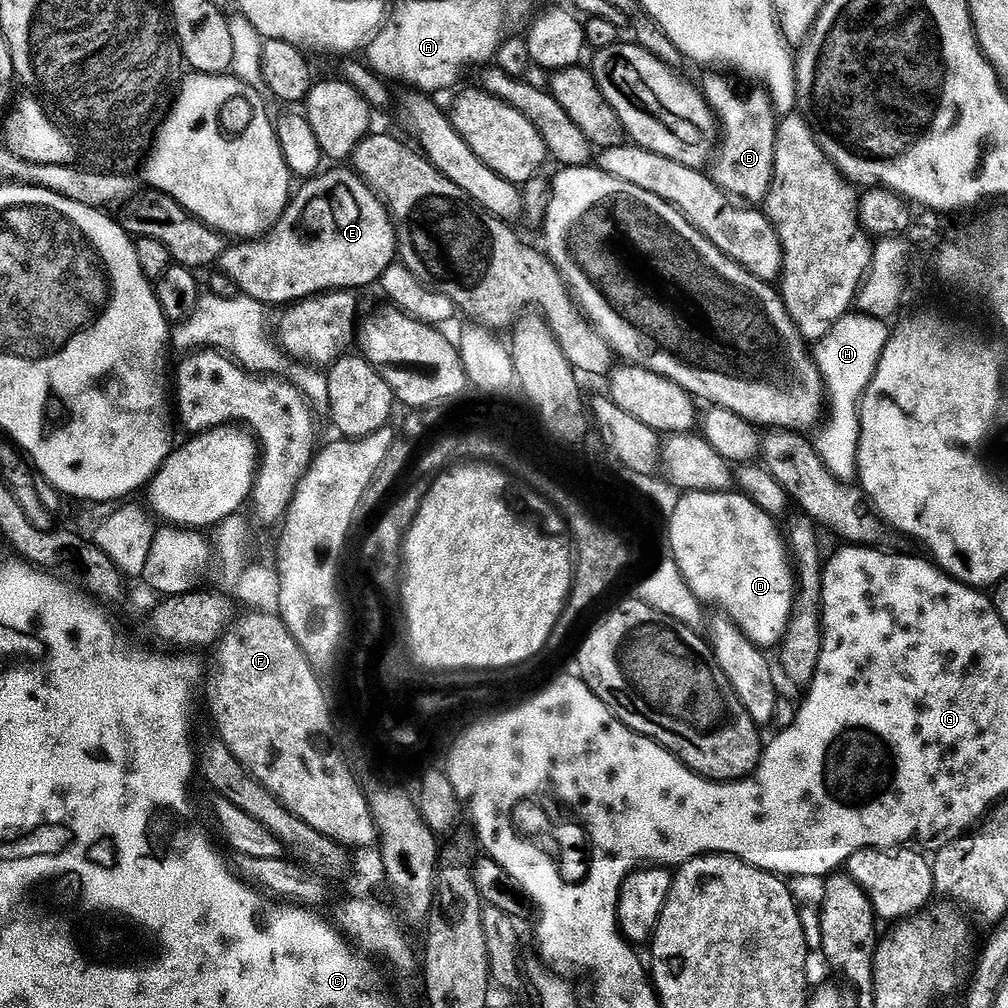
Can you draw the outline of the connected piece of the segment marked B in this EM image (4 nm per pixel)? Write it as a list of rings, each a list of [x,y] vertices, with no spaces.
[[[708,70],[700,89],[705,102],[711,106],[713,115],[722,123],[722,152],[718,154],[718,161],[722,168],[718,170],[718,179],[713,181],[725,192],[729,190],[740,192],[740,200],[749,205],[761,205],[771,186],[773,178],[775,140],[777,138],[778,124],[772,114],[771,97],[762,90],[752,93],[747,99],[740,99],[738,104],[732,94],[731,86],[720,82],[719,73]]]

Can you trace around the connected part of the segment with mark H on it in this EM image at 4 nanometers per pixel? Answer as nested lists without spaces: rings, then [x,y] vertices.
[[[849,314],[840,319],[823,339],[815,343],[812,355],[818,366],[825,393],[833,403],[830,406],[830,420],[826,427],[822,426],[815,433],[817,436],[814,437],[813,446],[823,465],[838,481],[843,481],[846,476],[844,463],[856,459],[860,432],[858,405],[876,373],[889,335],[890,328],[885,321],[863,314]]]

